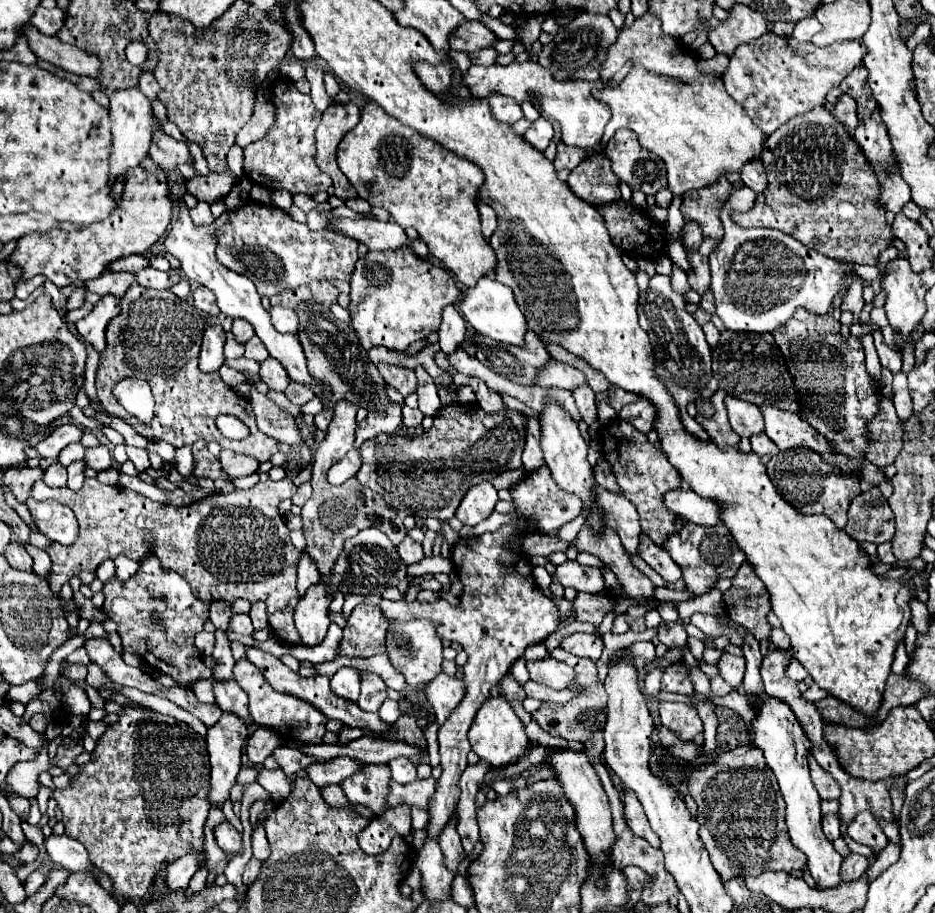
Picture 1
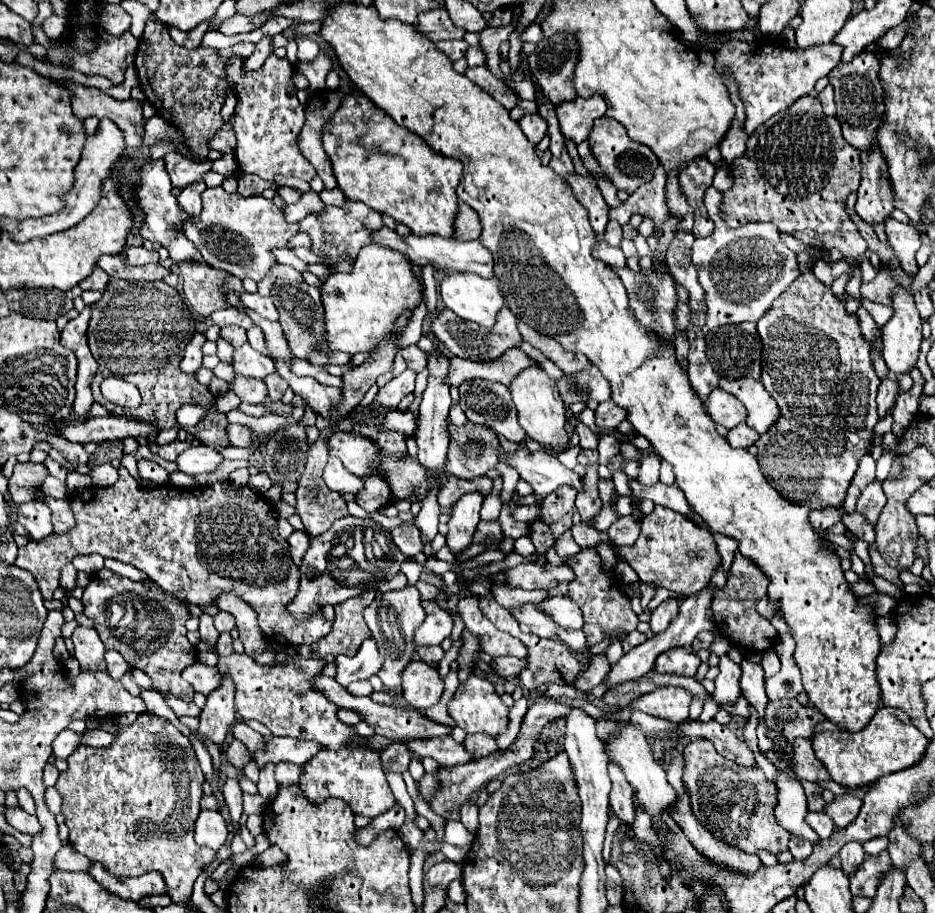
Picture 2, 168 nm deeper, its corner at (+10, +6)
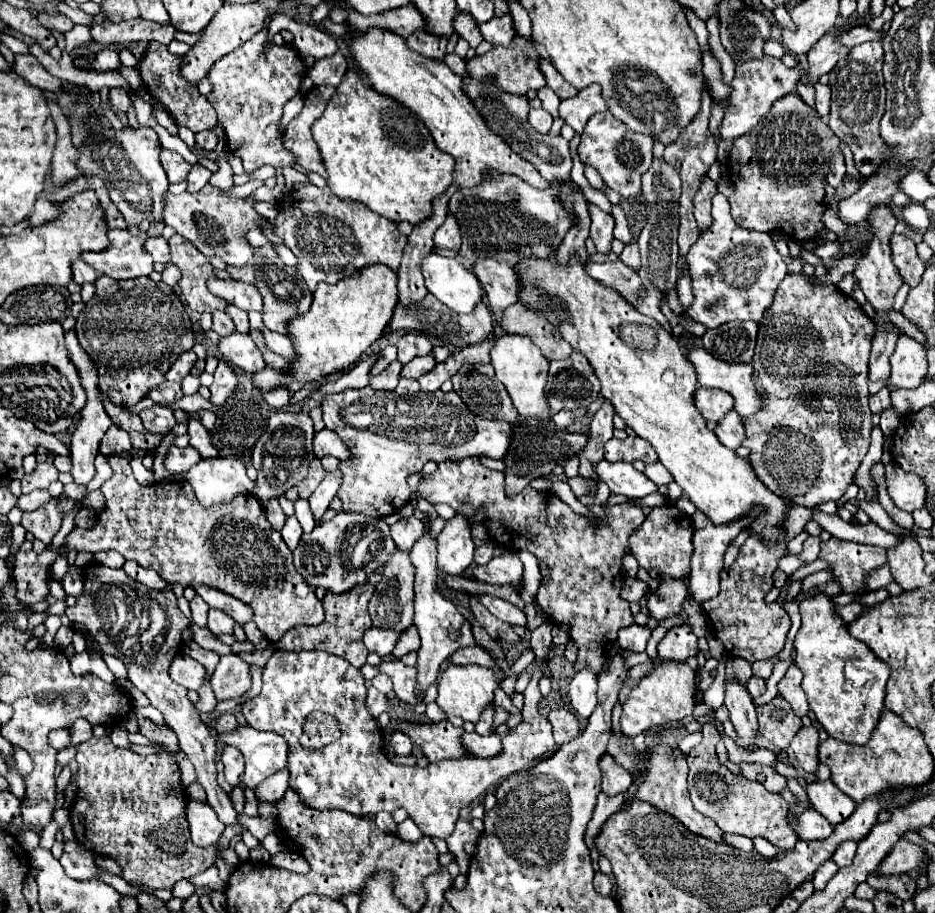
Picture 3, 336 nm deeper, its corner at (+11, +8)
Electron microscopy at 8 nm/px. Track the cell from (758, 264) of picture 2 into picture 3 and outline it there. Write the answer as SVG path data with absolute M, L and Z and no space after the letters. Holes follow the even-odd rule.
M716 193L712 199L712 219L712 225L700 233L700 239L686 255L694 293L694 301L686 309L686 315L706 329L734 319L760 321L774 301L776 287L786 277L786 263L778 255L768 233L736 225L730 215L728 199L722 193ZM710 303L714 303L712 309L708 309Z

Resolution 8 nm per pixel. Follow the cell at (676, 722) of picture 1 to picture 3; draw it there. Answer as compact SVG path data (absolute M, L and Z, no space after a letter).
M660 661L654 665L650 675L642 677L642 681L630 691L628 699L624 701L624 711L622 711L622 733L636 737L650 727L662 725L666 721L676 721L692 715L696 699L696 673L688 667L688 663L670 663Z

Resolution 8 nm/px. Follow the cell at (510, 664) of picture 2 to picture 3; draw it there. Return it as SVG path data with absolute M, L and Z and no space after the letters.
M462 647L458 649L454 655L450 655L450 659L454 665L470 665L470 663L476 663L476 665L482 665L482 667L496 667L494 659L480 647Z

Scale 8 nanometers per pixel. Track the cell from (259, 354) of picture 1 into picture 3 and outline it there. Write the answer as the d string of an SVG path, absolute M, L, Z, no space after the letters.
M214 311L212 317L214 317L212 329L214 329L220 337L226 337L226 335L230 335L230 333L236 331L236 329L234 329L234 323L232 323L232 319L230 319L230 315L226 315L224 311Z

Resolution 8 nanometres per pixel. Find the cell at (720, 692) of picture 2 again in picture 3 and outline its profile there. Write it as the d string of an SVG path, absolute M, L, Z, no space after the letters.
M726 681L726 699L724 699L730 721L736 731L736 745L740 749L756 747L756 735L758 735L758 717L756 707L752 703L750 693L746 687L742 687L736 681Z

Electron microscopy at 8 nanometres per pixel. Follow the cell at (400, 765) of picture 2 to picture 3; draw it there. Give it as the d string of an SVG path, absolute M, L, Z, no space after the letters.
M394 731L394 735L392 735L392 747L394 747L394 753L400 755L400 757L406 757L406 755L412 753L412 741L402 731Z

